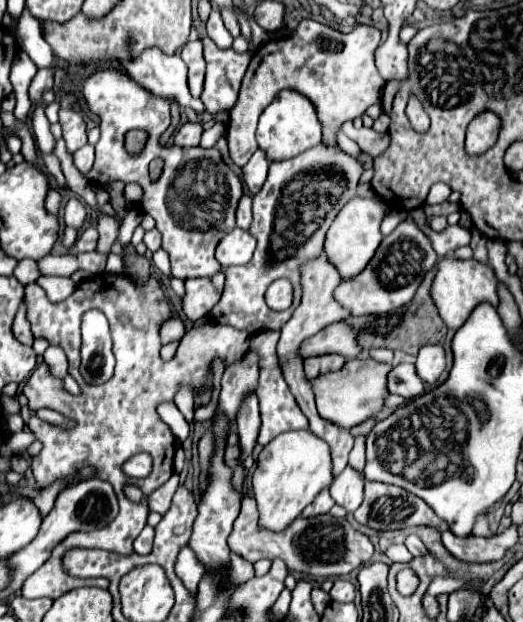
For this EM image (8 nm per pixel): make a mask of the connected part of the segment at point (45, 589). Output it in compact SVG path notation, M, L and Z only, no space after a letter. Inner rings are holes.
M96 275L88 283L80 283L76 287L76 291L64 303L58 303L58 305L48 301L48 297L44 295L40 285L30 283L26 287L24 303L26 303L26 317L30 321L34 337L46 337L52 345L60 345L66 351L66 357L70 363L68 373L74 373L74 379L78 383L80 383L78 367L80 367L80 345L82 345L82 337L80 337L82 315L88 309L102 309L102 313L106 313L106 317L110 321L110 331L112 331L112 339L114 339L116 369L114 369L112 379L108 383L104 383L102 387L82 385L84 399L80 399L80 407L76 407L76 411L64 413L64 415L78 421L76 429L62 431L54 425L42 423L42 421L28 423L28 427L34 433L34 437L42 443L40 455L36 455L32 459L32 473L34 473L36 483L40 487L48 487L56 479L70 477L78 469L82 469L84 465L94 465L98 469L96 477L110 481L114 485L114 491L120 499L120 513L114 519L114 523L104 527L104 529L96 529L92 533L68 535L68 539L64 539L64 543L60 543L52 551L50 559L24 581L20 595L26 599L34 599L34 597L58 599L60 595L64 595L76 587L90 585L90 587L108 589L108 579L104 579L104 577L78 579L78 577L68 575L64 571L64 565L62 565L66 549L70 549L70 547L96 547L96 549L116 551L116 553L124 553L124 555L132 553L134 539L146 527L148 507L134 505L132 501L126 499L122 487L132 477L128 477L122 471L122 465L138 453L148 453L154 459L152 473L148 477L144 477L142 481L136 479L136 485L140 485L146 495L152 493L154 489L158 489L160 485L164 485L173 474L172 461L176 450L175 445L173 445L175 438L172 431L168 429L168 425L162 423L160 417L156 415L156 405L160 401L172 401L178 393L178 385L182 385L182 383L188 385L194 395L204 395L212 387L212 377L214 377L212 361L216 357L220 357L218 353L224 353L224 367L228 367L250 349L250 343L242 331L236 331L232 327L212 327L214 345L212 345L212 349L208 349L206 371L204 371L204 367L202 367L202 371L198 371L196 367L190 367L190 377L188 377L188 367L162 361L162 357L160 357L162 345L160 345L158 325L164 319L168 319L172 313L170 313L168 301L166 301L164 288L153 276L149 278L148 285L144 287L144 293L140 293L140 289L136 289L136 285L130 277ZM58 315L62 315L62 319L58 319Z

